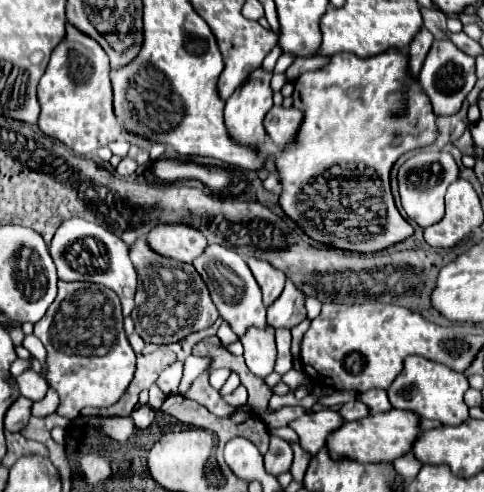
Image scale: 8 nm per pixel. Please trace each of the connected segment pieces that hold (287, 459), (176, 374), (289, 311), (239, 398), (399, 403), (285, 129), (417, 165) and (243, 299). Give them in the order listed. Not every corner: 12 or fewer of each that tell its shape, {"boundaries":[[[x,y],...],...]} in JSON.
{"boundaries":[[[270,437],[266,471],[280,475],[292,465],[288,441]],[[182,361],[164,369],[156,381],[162,393],[178,393]],[[286,281],[268,307],[268,325],[292,329],[306,319],[304,295]],[[238,385],[234,393],[226,395],[224,401],[238,407],[246,403],[248,391]],[[410,355],[388,389],[394,409],[458,425],[468,379]],[[272,107],[264,129],[280,148],[294,141],[302,113]],[[422,151],[398,171],[406,215],[420,227],[444,215],[458,179],[450,153]],[[208,245],[192,265],[242,339],[266,329],[260,287],[236,251]]]}

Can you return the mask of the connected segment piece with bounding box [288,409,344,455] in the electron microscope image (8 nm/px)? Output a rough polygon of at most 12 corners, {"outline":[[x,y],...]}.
{"outline":[[336,409],[290,421],[300,445],[316,455],[344,421]]}

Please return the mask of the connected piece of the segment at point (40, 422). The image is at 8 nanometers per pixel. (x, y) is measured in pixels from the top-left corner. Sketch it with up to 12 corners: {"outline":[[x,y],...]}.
{"outline":[[30,419],[20,431],[26,439],[36,439],[48,447],[44,419]]}

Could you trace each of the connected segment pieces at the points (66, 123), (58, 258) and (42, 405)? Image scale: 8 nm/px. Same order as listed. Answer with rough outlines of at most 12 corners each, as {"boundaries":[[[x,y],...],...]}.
{"boundaries":[[[72,23],[38,83],[40,131],[82,156],[116,141],[110,63]],[[80,217],[50,245],[62,281],[102,283],[132,313],[128,245]],[[48,387],[46,397],[32,405],[32,413],[54,413],[58,393]]]}

